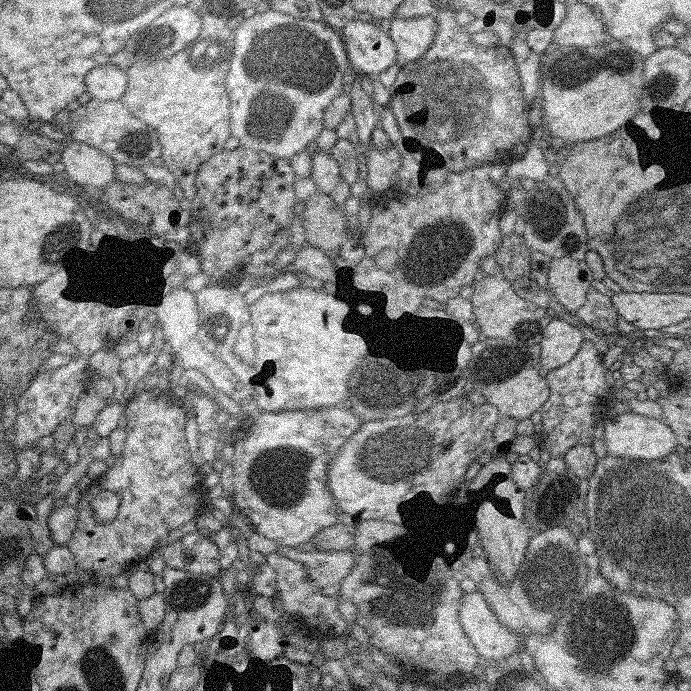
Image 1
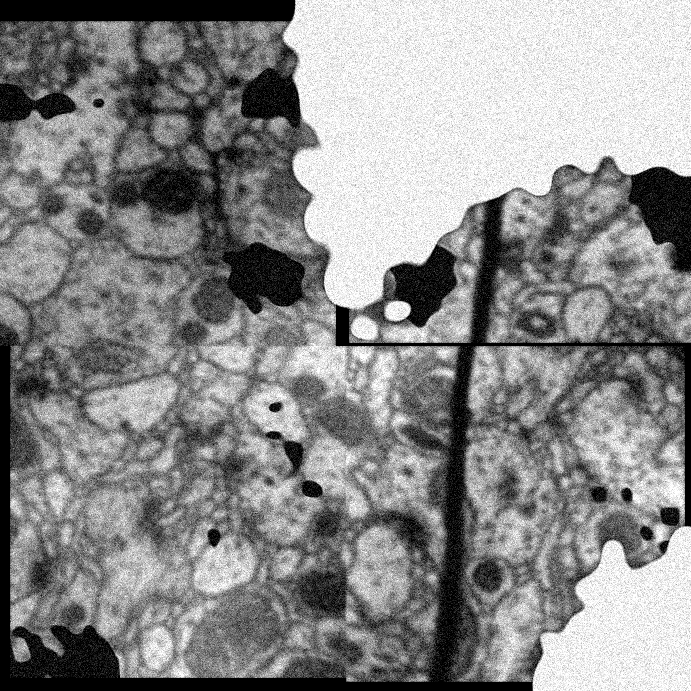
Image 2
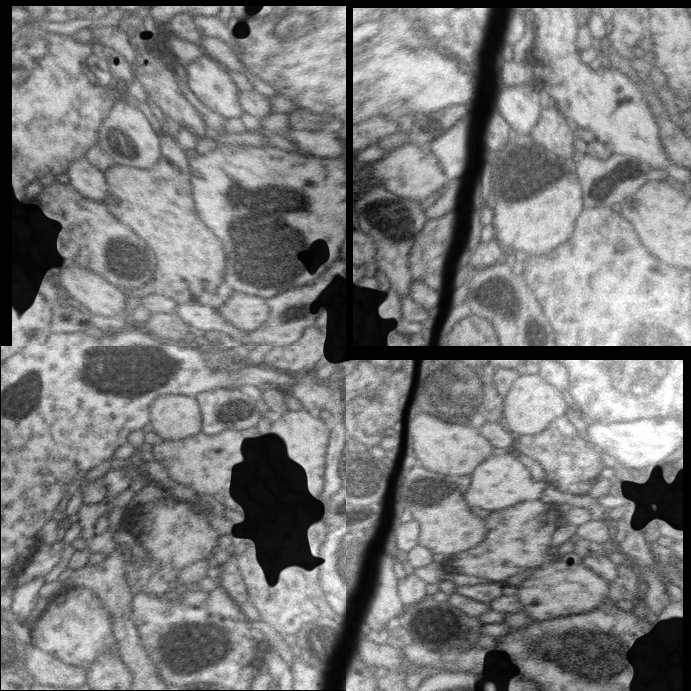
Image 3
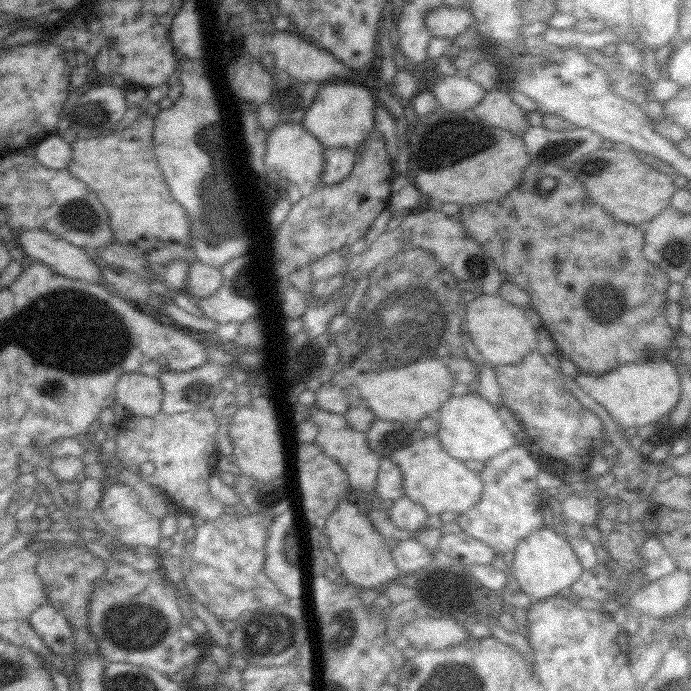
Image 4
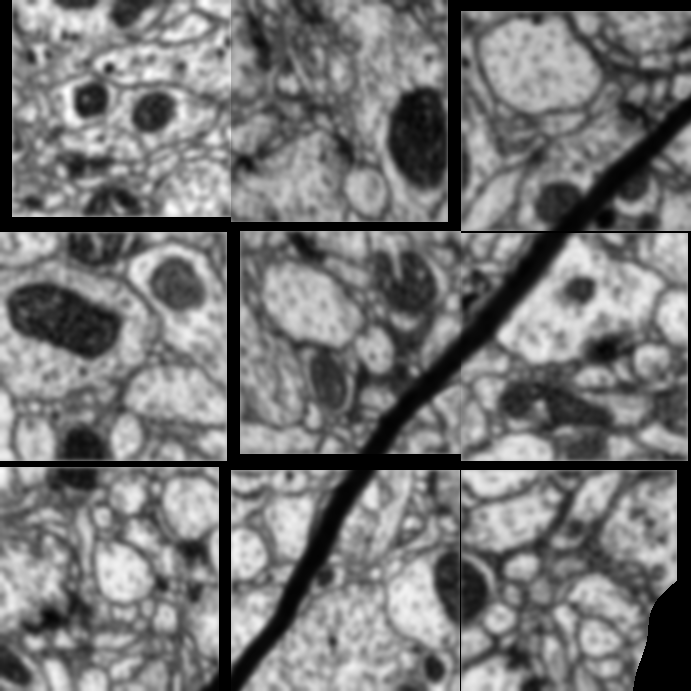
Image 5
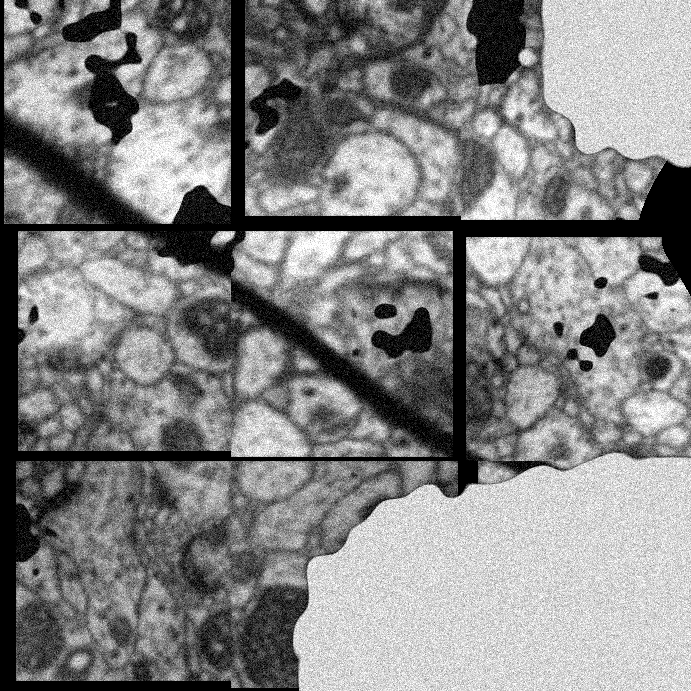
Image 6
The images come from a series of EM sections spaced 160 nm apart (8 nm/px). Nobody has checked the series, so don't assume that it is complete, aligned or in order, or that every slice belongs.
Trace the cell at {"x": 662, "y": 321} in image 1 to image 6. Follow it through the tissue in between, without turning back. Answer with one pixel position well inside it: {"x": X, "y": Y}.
{"x": 646, "y": 413}

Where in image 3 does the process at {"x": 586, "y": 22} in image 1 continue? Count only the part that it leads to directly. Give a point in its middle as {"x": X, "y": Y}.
{"x": 553, "y": 131}

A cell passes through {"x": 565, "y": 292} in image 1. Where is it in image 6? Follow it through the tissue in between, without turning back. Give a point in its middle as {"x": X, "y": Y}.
{"x": 528, "y": 393}

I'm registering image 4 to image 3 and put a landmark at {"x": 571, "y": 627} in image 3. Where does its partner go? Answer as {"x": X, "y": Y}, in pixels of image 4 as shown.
{"x": 545, "y": 606}

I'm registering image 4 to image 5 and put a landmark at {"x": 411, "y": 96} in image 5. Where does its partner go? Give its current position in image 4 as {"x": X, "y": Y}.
{"x": 40, "y": 347}

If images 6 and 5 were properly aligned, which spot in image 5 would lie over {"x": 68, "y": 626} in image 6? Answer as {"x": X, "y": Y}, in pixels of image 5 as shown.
{"x": 159, "y": 18}

